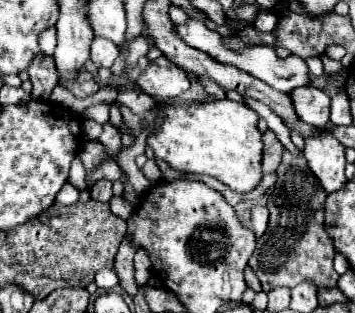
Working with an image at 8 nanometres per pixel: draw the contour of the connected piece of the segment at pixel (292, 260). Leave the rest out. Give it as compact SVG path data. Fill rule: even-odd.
M285 149L277 169L277 185L267 201L271 211L269 227L265 235L257 239L257 249L249 259L265 293L275 287L287 287L287 273L299 273L303 279L313 279L319 287L335 287L339 273L333 269L333 241L323 229L323 203L325 191L307 167L305 157Z

